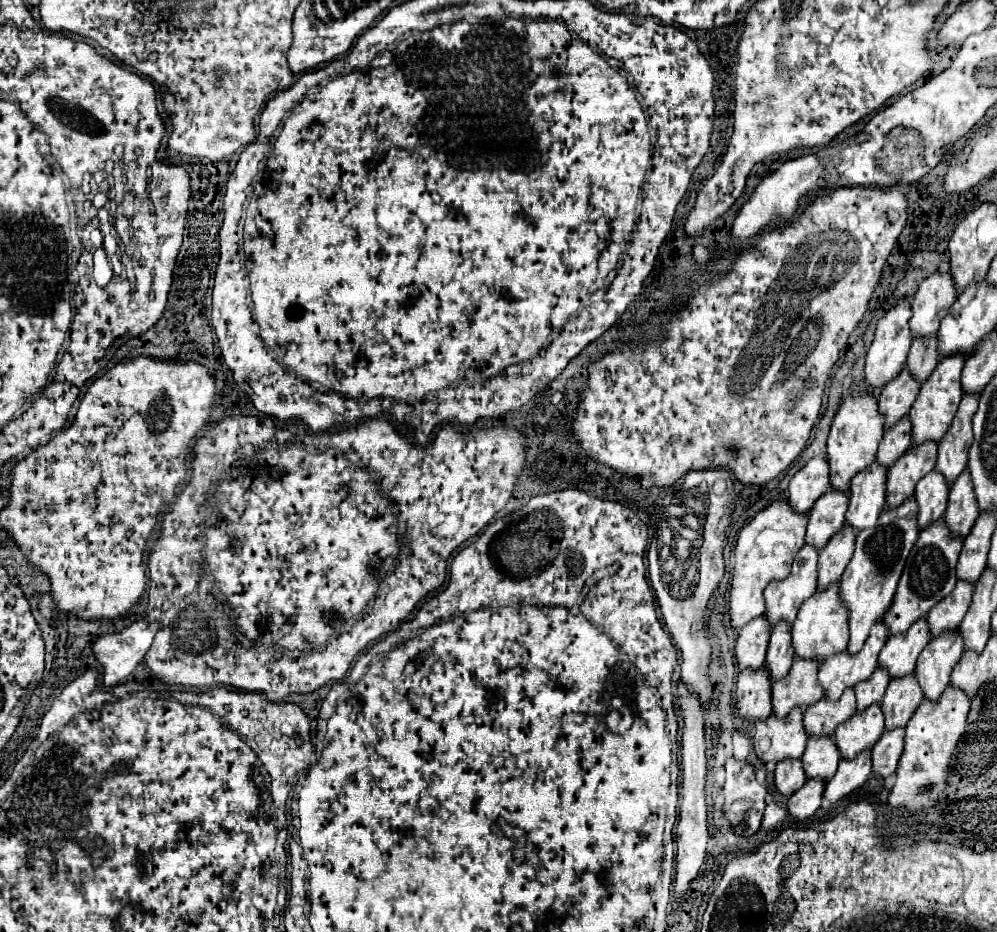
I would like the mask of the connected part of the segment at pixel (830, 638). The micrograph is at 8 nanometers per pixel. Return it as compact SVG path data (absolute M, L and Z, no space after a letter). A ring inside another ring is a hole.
M836 587L832 591L824 591L824 595L812 595L804 607L800 607L796 623L792 625L792 649L798 659L810 659L816 663L824 663L836 653L846 651L848 647L848 619L844 607L840 607L840 599L836 599Z

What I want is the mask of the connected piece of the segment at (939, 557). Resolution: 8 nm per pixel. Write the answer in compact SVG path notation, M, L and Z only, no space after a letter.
M944 519L940 523L932 523L932 527L920 531L916 545L912 547L904 573L900 577L898 589L896 589L896 601L888 609L888 615L884 615L884 625L892 635L906 633L918 619L926 617L926 613L940 603L946 595L952 593L956 585L956 561L962 549L962 539L948 539L948 527L944 527Z

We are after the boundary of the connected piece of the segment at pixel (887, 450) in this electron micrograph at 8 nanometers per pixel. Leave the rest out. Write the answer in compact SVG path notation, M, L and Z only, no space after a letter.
M908 417L900 419L896 427L890 427L884 431L884 437L880 441L878 453L876 453L876 463L882 465L884 469L890 469L906 451L908 451Z

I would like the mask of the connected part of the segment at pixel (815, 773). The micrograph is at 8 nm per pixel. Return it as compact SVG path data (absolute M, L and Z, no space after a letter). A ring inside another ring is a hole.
M808 739L802 755L802 767L806 779L824 779L828 783L838 767L840 755L836 755L836 743L832 739Z

